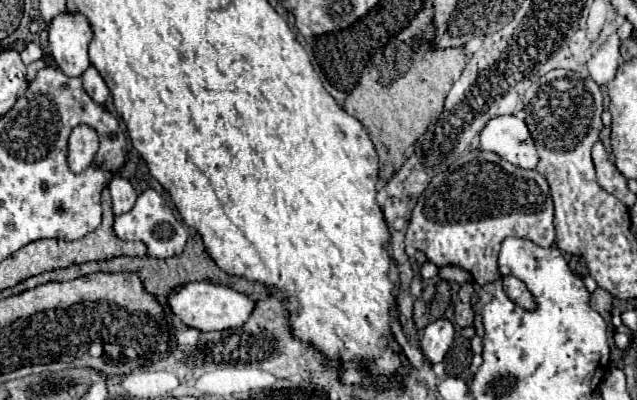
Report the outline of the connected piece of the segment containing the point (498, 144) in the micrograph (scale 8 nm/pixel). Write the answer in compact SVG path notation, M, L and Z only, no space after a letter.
M516 116L492 118L480 136L480 148L496 152L500 158L520 168L536 168L538 154L524 120Z

